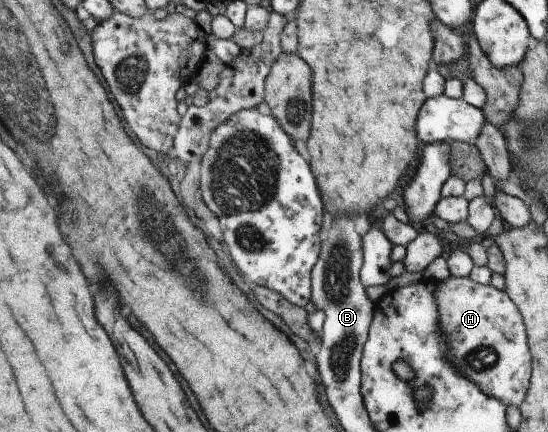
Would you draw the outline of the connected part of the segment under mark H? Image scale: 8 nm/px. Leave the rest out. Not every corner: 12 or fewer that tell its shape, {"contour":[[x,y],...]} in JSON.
{"contour":[[468,276],[436,283],[445,360],[518,407],[530,353],[509,295]]}

